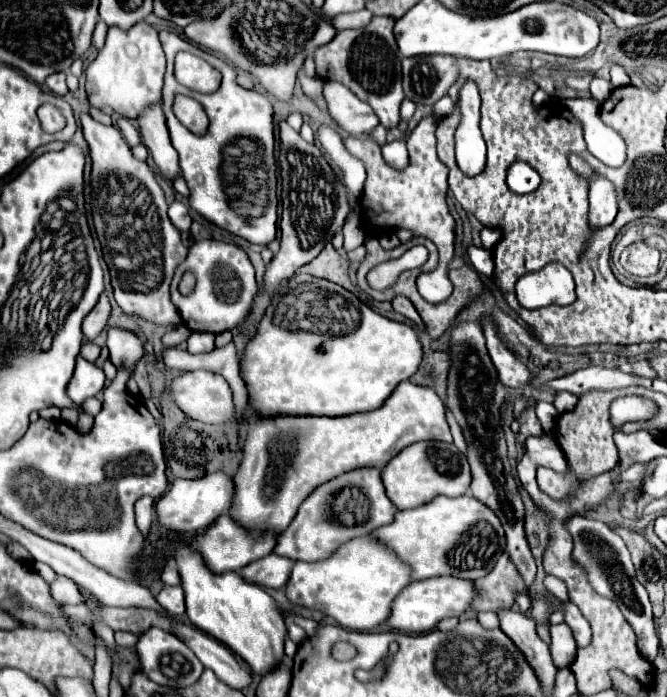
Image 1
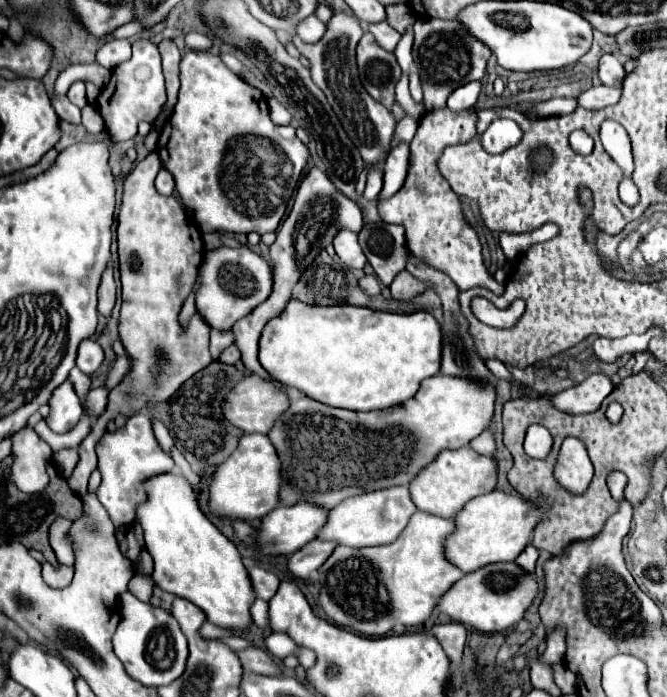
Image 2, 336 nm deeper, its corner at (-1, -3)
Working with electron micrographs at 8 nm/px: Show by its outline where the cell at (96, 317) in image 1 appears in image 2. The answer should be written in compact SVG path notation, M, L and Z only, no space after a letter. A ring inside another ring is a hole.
M107 265L101 277L101 285L99 285L99 313L103 317L111 315L111 309L115 305L115 279L113 279L113 265Z

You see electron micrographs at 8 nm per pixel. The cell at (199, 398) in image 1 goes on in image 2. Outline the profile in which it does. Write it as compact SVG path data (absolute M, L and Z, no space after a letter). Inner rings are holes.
M247 375L227 395L227 399L223 403L223 415L225 415L225 419L229 419L235 427L243 429L245 433L263 433L263 435L267 435L271 431L271 427L275 425L275 421L283 415L283 411L287 411L287 405L289 405L287 389L281 383L263 379L259 375Z

